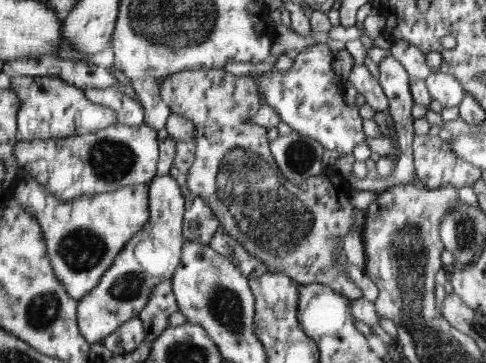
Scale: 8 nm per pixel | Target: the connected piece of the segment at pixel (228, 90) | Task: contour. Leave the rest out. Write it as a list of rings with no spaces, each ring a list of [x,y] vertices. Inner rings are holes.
[[[204,68],[182,71],[180,73],[174,73],[173,76],[166,77],[166,80],[162,81],[161,98],[164,100],[164,103],[169,106],[172,112],[190,119],[196,128],[196,137],[194,137],[192,141],[196,144],[197,160],[193,162],[188,177],[186,178],[186,182],[188,182],[189,185],[189,191],[205,199],[205,202],[214,210],[215,214],[220,219],[221,228],[242,244],[252,256],[261,261],[266,266],[267,271],[289,275],[294,282],[300,285],[314,283],[326,285],[334,290],[338,290],[340,294],[346,295],[346,298],[350,298],[350,300],[365,296],[361,288],[354,283],[354,280],[350,278],[348,274],[346,274],[344,266],[338,266],[338,264],[334,262],[334,249],[338,248],[338,245],[343,245],[344,237],[348,232],[353,230],[354,227],[358,227],[359,235],[362,236],[363,226],[365,226],[365,210],[358,209],[356,206],[351,206],[350,199],[353,189],[347,183],[347,180],[340,178],[340,176],[336,178],[336,176],[328,176],[326,172],[322,172],[319,175],[306,179],[302,184],[297,184],[287,179],[285,175],[281,173],[280,167],[276,166],[277,162],[274,162],[274,158],[272,158],[272,154],[270,154],[271,148],[268,148],[268,144],[271,143],[268,142],[268,138],[266,138],[267,128],[258,126],[258,123],[253,121],[254,117],[257,116],[258,109],[261,108],[258,95],[258,86],[256,86],[252,74],[236,76],[227,72],[225,68]]]

